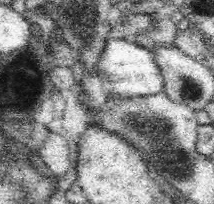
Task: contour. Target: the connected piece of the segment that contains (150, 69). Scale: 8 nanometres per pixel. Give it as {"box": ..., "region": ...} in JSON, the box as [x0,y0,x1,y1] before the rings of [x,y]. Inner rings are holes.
{"box":[84,39,164,110],"region":[[[126,39],[106,40],[105,49],[97,59],[97,72],[99,75],[84,76],[85,108],[87,108],[87,98],[89,98],[89,108],[100,110],[104,102],[109,102],[114,97],[120,96],[122,99],[134,98],[135,96],[152,96],[163,92],[164,77],[162,71],[153,57],[153,51],[140,46],[136,42]]]}

